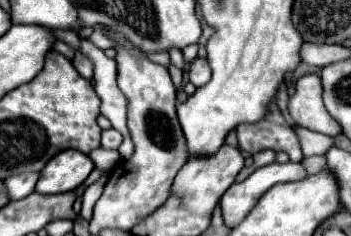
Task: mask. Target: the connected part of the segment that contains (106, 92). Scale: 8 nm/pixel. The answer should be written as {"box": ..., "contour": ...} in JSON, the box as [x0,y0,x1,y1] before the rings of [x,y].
{"box":[80,38,134,158],"contour":[[[84,38],[80,40],[80,52],[86,58],[90,58],[94,64],[94,88],[96,88],[98,98],[102,100],[102,106],[100,106],[102,114],[112,122],[112,128],[116,128],[124,136],[124,142],[120,144],[118,152],[122,158],[130,158],[134,144],[132,144],[130,134],[126,130],[128,100],[116,82],[116,76],[118,76],[116,62],[106,58],[106,54],[100,48],[96,48],[92,42],[88,42]]]}

